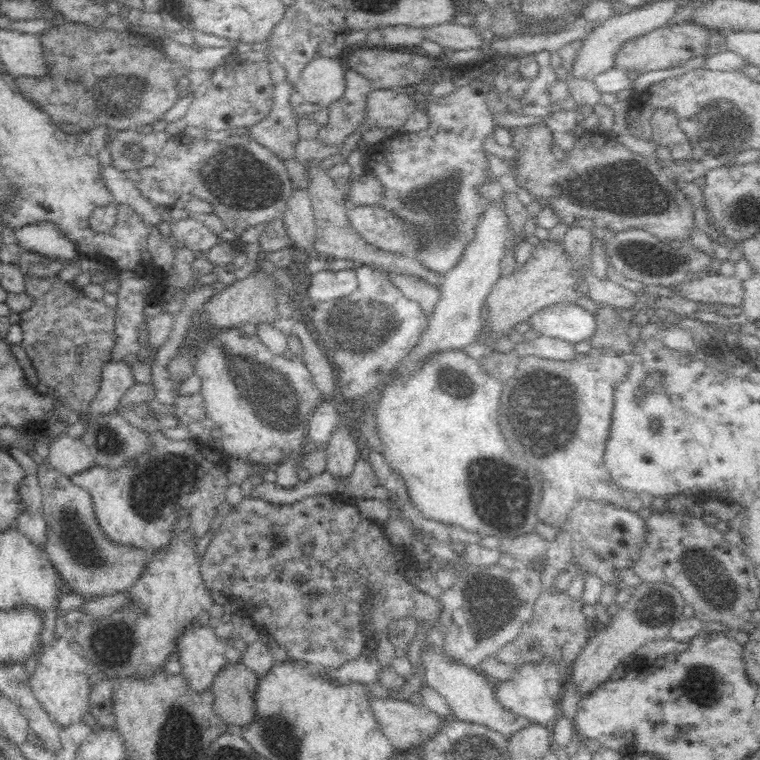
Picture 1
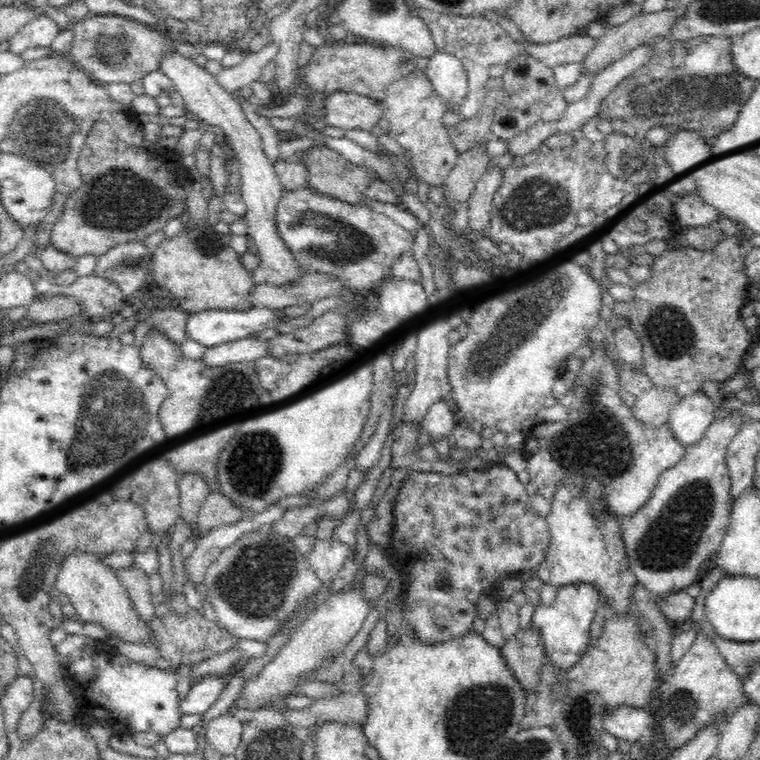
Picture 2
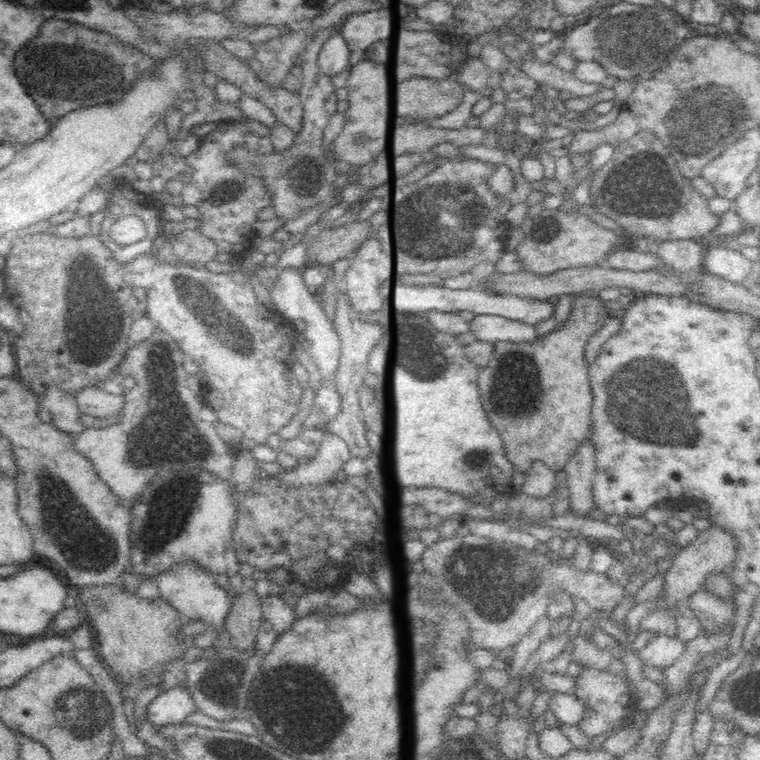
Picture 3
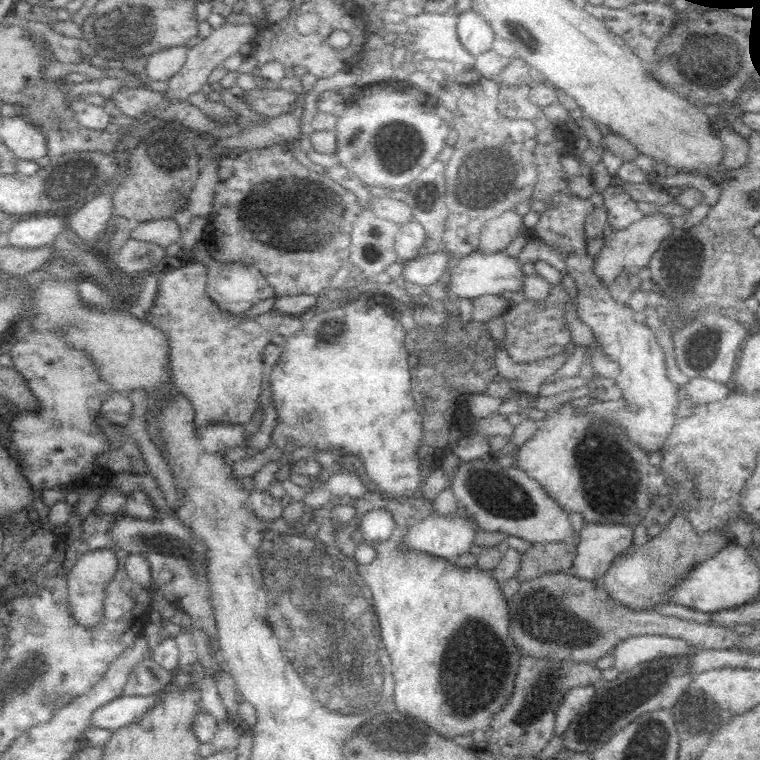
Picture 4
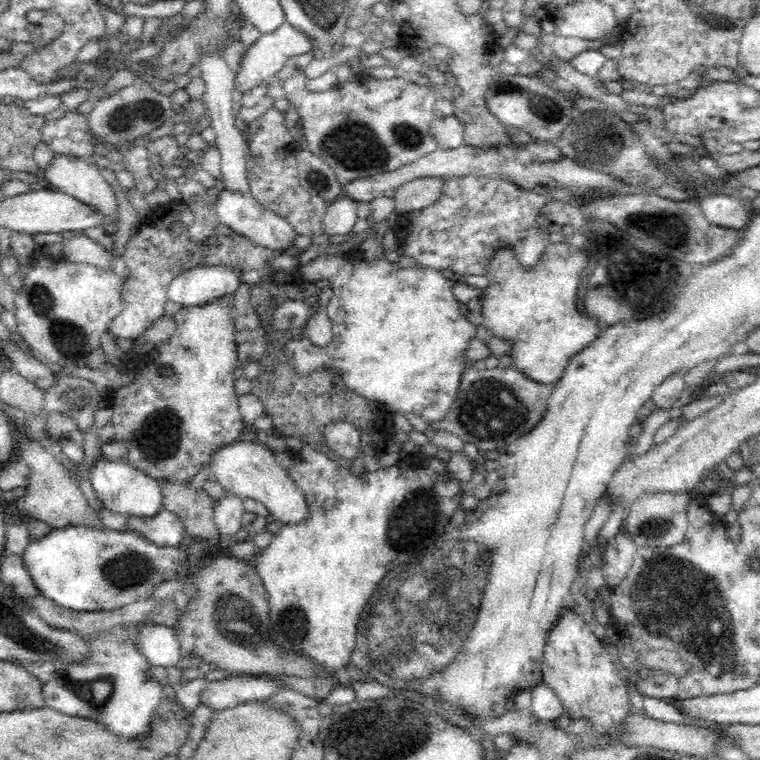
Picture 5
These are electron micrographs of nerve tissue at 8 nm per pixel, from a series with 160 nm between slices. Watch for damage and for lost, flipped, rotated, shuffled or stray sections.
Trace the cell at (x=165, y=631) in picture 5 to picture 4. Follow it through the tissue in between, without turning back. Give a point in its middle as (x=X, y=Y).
(x=636, y=650)

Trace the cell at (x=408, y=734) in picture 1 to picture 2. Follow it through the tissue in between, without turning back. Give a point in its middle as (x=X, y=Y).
(x=350, y=708)

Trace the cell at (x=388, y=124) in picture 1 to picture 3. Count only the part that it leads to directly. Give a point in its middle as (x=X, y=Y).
(x=427, y=98)

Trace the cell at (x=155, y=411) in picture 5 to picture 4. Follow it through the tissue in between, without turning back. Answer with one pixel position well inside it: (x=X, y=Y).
(x=584, y=461)

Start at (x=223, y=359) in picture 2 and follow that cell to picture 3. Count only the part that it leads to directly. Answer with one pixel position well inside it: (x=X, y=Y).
(x=490, y=328)

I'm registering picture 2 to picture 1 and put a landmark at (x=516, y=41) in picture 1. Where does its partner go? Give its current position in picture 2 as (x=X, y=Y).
(x=246, y=47)

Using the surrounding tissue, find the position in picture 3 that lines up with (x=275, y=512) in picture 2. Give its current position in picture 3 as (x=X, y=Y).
(x=455, y=528)

